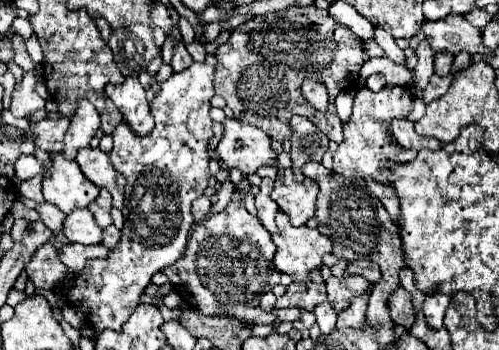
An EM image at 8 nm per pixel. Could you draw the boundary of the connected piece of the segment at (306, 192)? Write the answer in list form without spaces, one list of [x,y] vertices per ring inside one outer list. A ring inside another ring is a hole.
[[[280,169],[276,177],[274,191],[270,197],[278,203],[278,207],[288,213],[292,225],[304,225],[316,213],[316,195],[318,185],[312,179],[304,179],[298,183],[294,179],[292,169]]]

